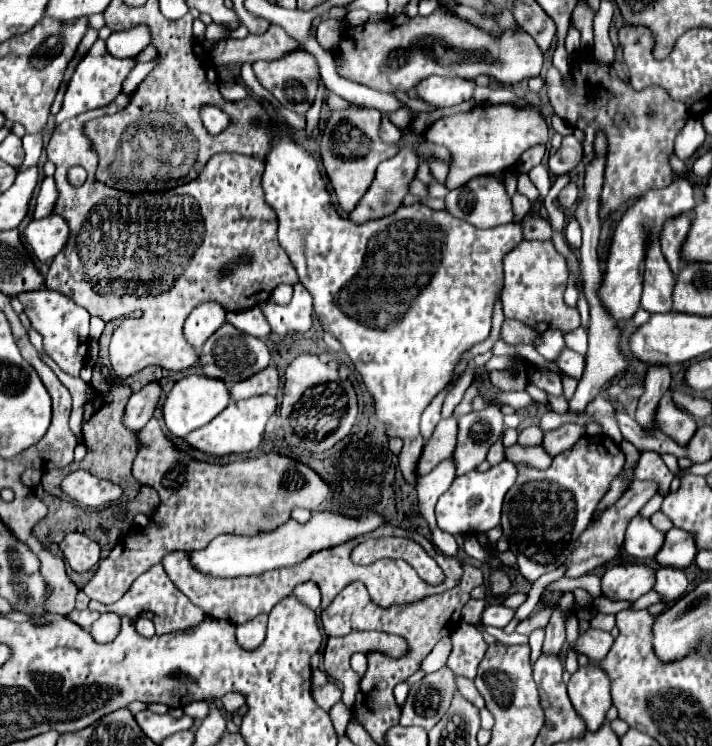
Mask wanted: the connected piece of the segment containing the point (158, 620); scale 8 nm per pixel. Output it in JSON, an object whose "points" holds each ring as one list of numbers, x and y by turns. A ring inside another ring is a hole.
{"points":[[162,563,152,565,144,575,140,575,132,587,128,589,128,593,124,593,124,597,120,601,116,601,114,605,102,605,98,601,90,601,90,609,100,611,100,613,116,613,120,617,130,617,130,619,140,619,140,617,148,617,152,619,152,623,156,625,156,635,166,635,166,633,174,633,174,631,186,631,192,625,196,625,196,621,202,621,206,617,204,611,200,611,198,607,194,607,188,597,184,593,180,593,180,589,168,579]]}

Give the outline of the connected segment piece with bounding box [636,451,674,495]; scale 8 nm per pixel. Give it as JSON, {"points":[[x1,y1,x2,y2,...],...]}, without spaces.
{"points":[[644,451,640,455,640,461,636,465,636,477,638,479,654,479,660,483,660,493,666,495,670,481,674,479,674,475,668,471,666,463,662,461,660,453,656,451]]}

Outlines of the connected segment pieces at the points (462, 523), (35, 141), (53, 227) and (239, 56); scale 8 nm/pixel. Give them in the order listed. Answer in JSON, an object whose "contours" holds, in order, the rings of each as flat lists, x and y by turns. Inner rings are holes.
{"contours":[[[510,461,490,467,486,473,472,471,464,477,458,477,452,487,436,503,436,521,438,527,446,533,482,533,490,531,500,523,500,511,506,491,516,479,516,467]],[[36,133,36,135,24,135,22,137,24,141,24,151,26,151,26,159,24,159,24,165,20,169,26,169,28,165,34,165,38,163,40,159,40,153,42,153,42,135]],[[56,213,34,219,24,229,24,239,38,261,50,261,68,241,68,221]],[[270,25,264,35,248,35,246,39,226,39,210,53,216,65,222,63,254,63,254,61,274,61,286,53,304,49,302,43,292,39,282,27]]]}

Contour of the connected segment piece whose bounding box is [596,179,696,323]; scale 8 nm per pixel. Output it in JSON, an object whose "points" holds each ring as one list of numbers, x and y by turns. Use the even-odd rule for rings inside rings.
{"points":[[676,179,672,181,668,187,664,189,652,189,648,193,644,193,620,219,612,243,610,243,610,251,608,251,608,261,606,261,606,269,602,275,602,283,598,287,598,299,604,305,604,309,612,315,612,319,616,323,622,321,630,321,634,317,634,313,640,307,640,297,642,297,642,277,644,277,644,241,648,237,648,233,654,229,656,233,660,231,660,225,664,225,664,221,668,217,676,217,684,211,692,211,694,207,694,191,690,181,686,179]]}

